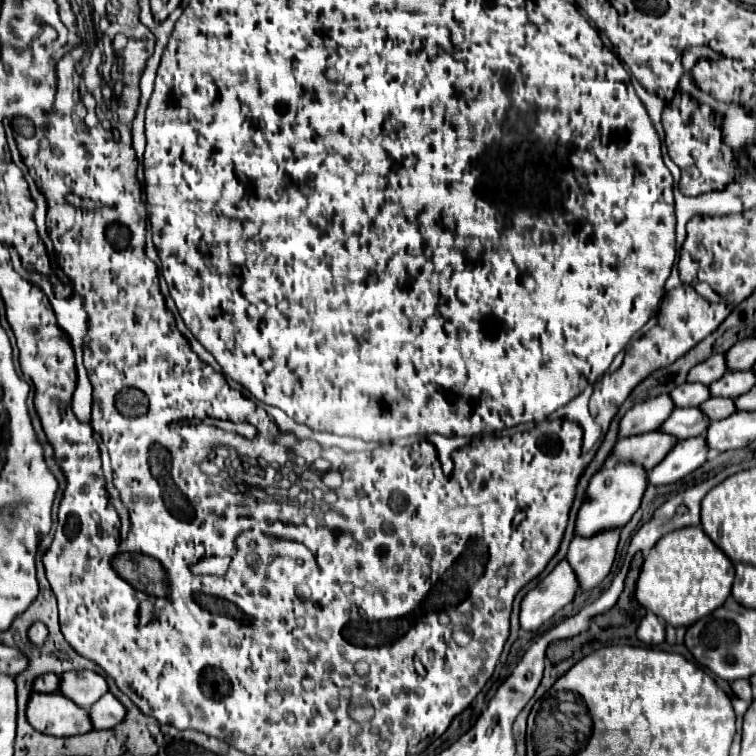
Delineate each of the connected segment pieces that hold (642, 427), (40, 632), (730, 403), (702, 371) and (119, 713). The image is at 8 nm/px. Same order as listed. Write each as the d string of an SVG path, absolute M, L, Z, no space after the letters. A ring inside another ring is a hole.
M668 394L648 398L648 400L632 406L620 422L620 438L658 430L658 426L662 426L662 422L666 422L666 418L672 414L674 408L676 406Z
M36 622L36 624L32 624L30 630L28 630L28 638L30 638L32 644L42 646L42 644L46 642L46 638L48 638L48 628L46 628L42 622Z
M710 398L700 408L706 410L706 414L710 414L710 420L720 420L736 412L734 398Z
M714 354L714 358L708 358L706 362L700 362L698 366L694 366L694 370L690 370L688 374L688 380L710 386L718 378L722 378L726 372L728 372L726 354Z
M110 692L104 694L92 708L90 708L90 718L94 722L94 728L98 730L110 730L124 722L126 718L126 708L118 698L114 698Z

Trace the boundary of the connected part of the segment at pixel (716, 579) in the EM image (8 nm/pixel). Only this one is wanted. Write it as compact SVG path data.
M696 526L682 528L682 530L674 530L674 532L666 534L664 538L660 538L658 544L646 556L638 584L636 584L636 600L644 608L650 608L660 620L668 622L670 626L686 626L688 628L694 622L698 622L700 618L704 618L706 614L712 614L718 606L722 606L722 602L726 602L726 598L730 596L730 590L732 590L732 582L734 582L734 564L706 536L706 532L700 526L698 528Z

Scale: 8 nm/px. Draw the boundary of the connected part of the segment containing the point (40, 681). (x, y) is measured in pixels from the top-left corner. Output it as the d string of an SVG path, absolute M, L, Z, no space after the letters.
M44 674L44 676L36 678L36 682L34 682L36 692L50 694L50 692L58 692L58 688L60 688L60 678L56 674Z

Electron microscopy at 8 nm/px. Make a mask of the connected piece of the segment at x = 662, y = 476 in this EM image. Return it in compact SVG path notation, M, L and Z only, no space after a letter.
M704 436L686 438L678 442L676 448L672 448L668 456L654 470L648 472L648 480L650 484L656 486L672 484L684 478L686 474L694 472L696 468L700 468L706 462L706 454L708 454L708 446Z

